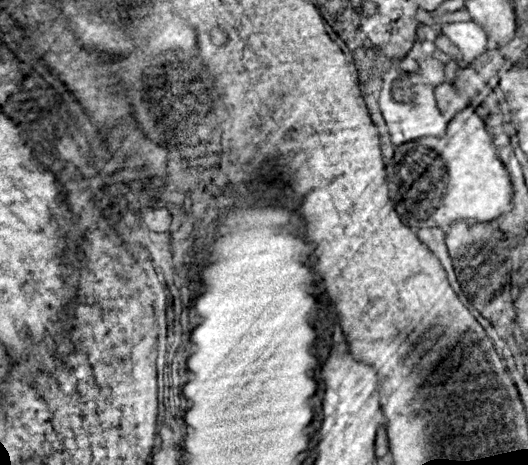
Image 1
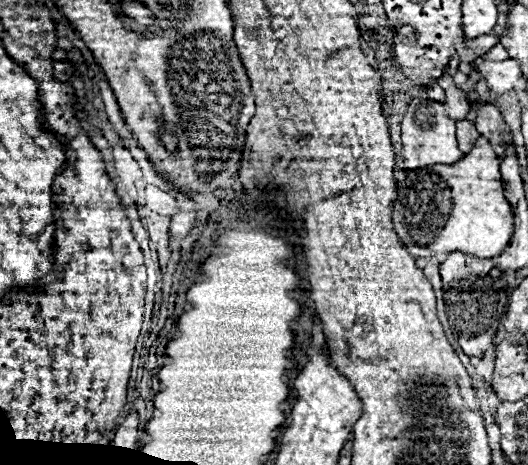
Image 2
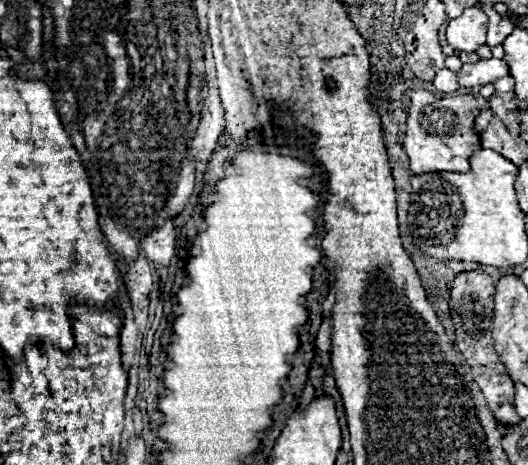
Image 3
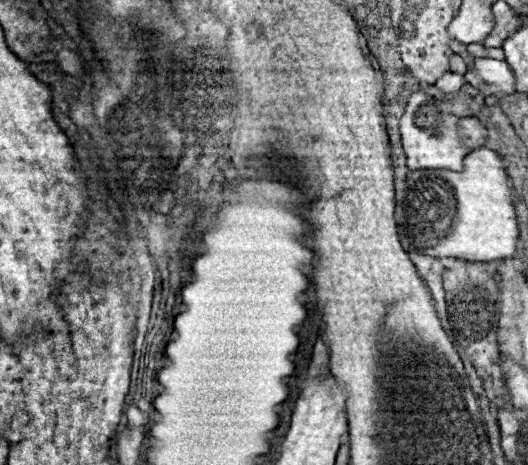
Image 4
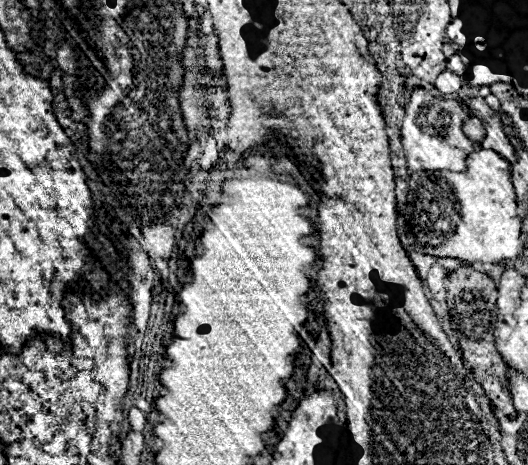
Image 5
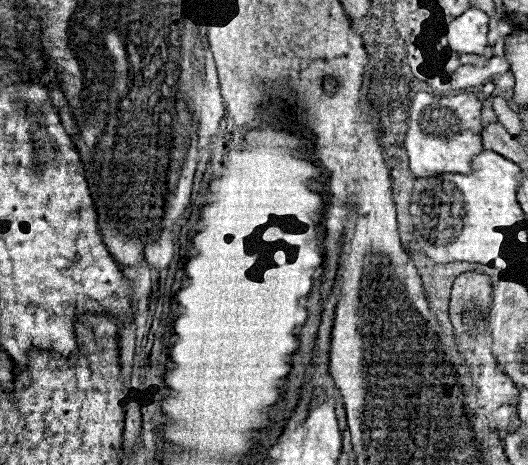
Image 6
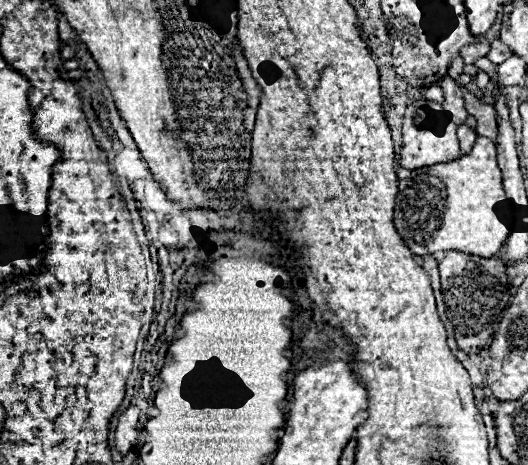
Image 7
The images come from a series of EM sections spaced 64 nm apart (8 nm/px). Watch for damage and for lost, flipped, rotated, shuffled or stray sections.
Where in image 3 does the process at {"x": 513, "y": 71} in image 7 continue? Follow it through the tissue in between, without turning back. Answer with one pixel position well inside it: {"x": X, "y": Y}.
{"x": 484, "y": 73}

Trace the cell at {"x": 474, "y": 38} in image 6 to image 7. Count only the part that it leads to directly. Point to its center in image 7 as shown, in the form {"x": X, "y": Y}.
{"x": 482, "y": 2}

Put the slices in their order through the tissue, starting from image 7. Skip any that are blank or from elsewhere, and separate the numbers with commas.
7, 2, 1, 4, 5, 3, 6

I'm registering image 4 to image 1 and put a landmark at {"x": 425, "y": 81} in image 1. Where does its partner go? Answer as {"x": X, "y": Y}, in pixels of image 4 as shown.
{"x": 449, "y": 111}

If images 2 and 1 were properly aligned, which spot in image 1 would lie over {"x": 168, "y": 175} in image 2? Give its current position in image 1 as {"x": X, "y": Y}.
{"x": 159, "y": 193}

